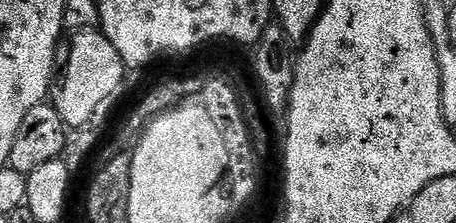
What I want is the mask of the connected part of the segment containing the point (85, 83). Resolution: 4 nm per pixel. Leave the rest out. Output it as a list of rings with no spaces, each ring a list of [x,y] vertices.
[[[87,29],[83,33],[74,34],[70,40],[71,50],[67,53],[63,78],[60,81],[58,78],[53,89],[53,104],[68,130],[76,130],[90,126],[95,116],[110,115],[111,104],[129,69],[124,65],[117,47],[113,47],[113,43],[109,43],[109,39],[99,29]]]

